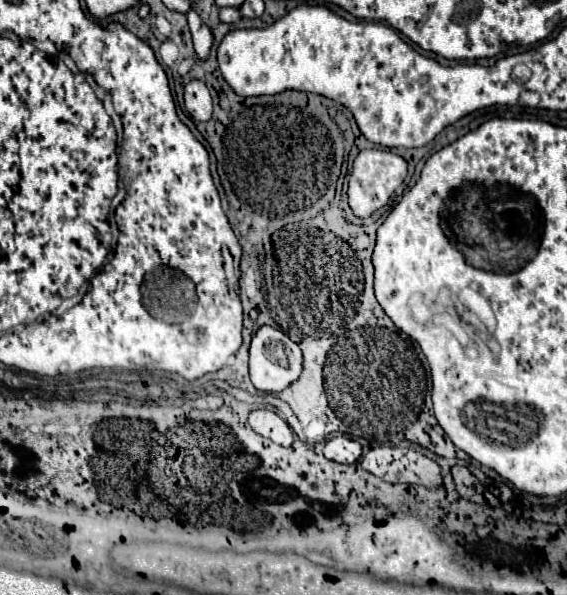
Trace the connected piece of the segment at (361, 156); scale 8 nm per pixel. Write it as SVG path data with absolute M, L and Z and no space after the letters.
M364 149L356 155L352 175L348 181L348 205L356 217L370 217L380 211L394 197L394 191L404 183L408 175L408 163L400 155L386 149Z

